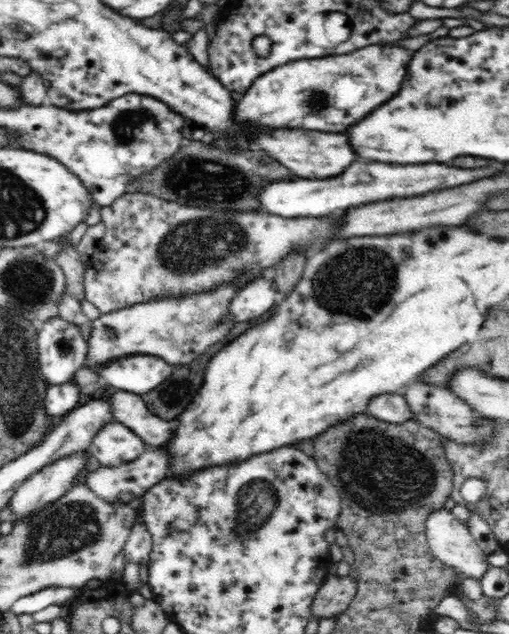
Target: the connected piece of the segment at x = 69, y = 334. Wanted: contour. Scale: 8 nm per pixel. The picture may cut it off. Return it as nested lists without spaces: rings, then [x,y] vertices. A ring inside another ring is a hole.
[[[58,316],[39,323],[38,329],[38,365],[44,381],[49,385],[59,385],[72,380],[89,352],[89,344],[84,340],[80,327]]]

